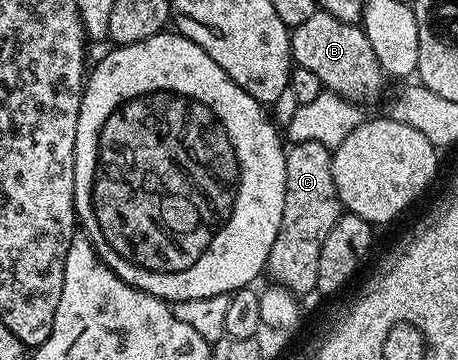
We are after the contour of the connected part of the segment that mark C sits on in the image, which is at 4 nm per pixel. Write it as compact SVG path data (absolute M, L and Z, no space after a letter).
M296 142L286 151L285 212L265 270L268 275L271 273L270 281L274 285L283 286L296 296L303 296L306 290L315 290L321 244L325 244L329 228L333 228L341 213L337 188L333 184L331 155L329 147L316 142Z

